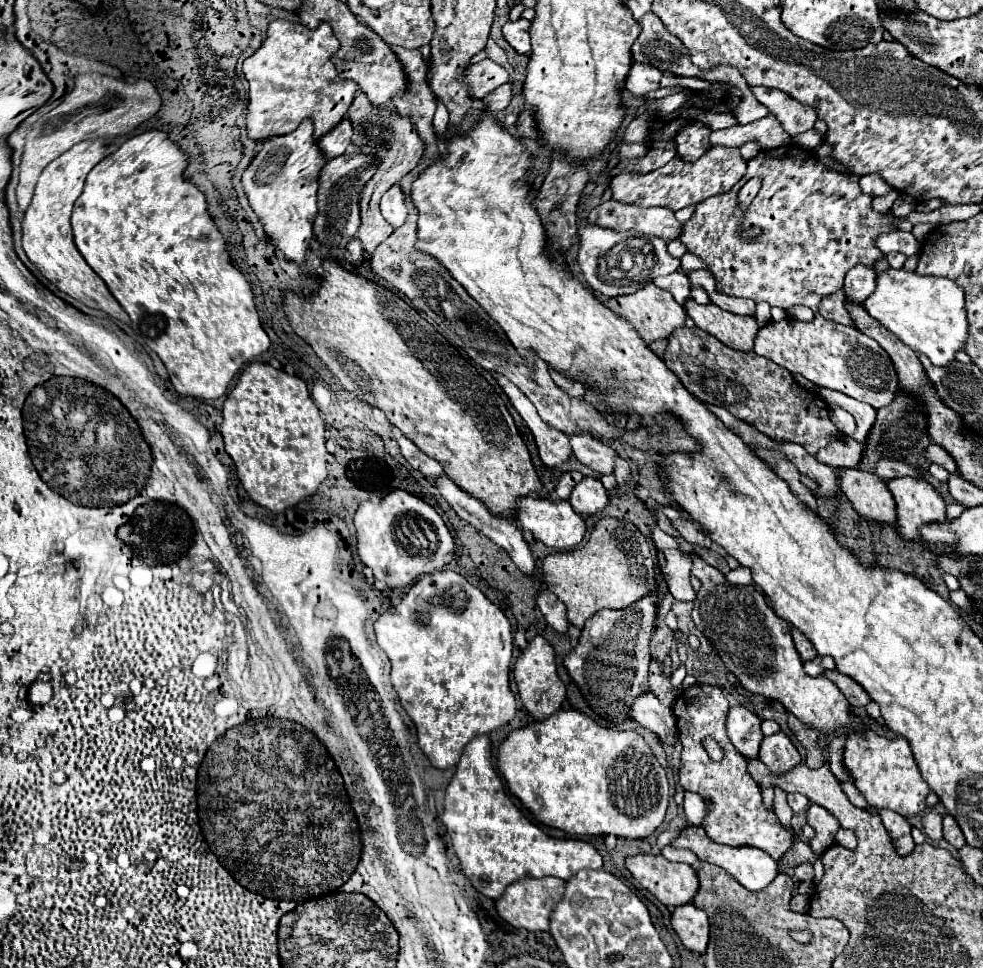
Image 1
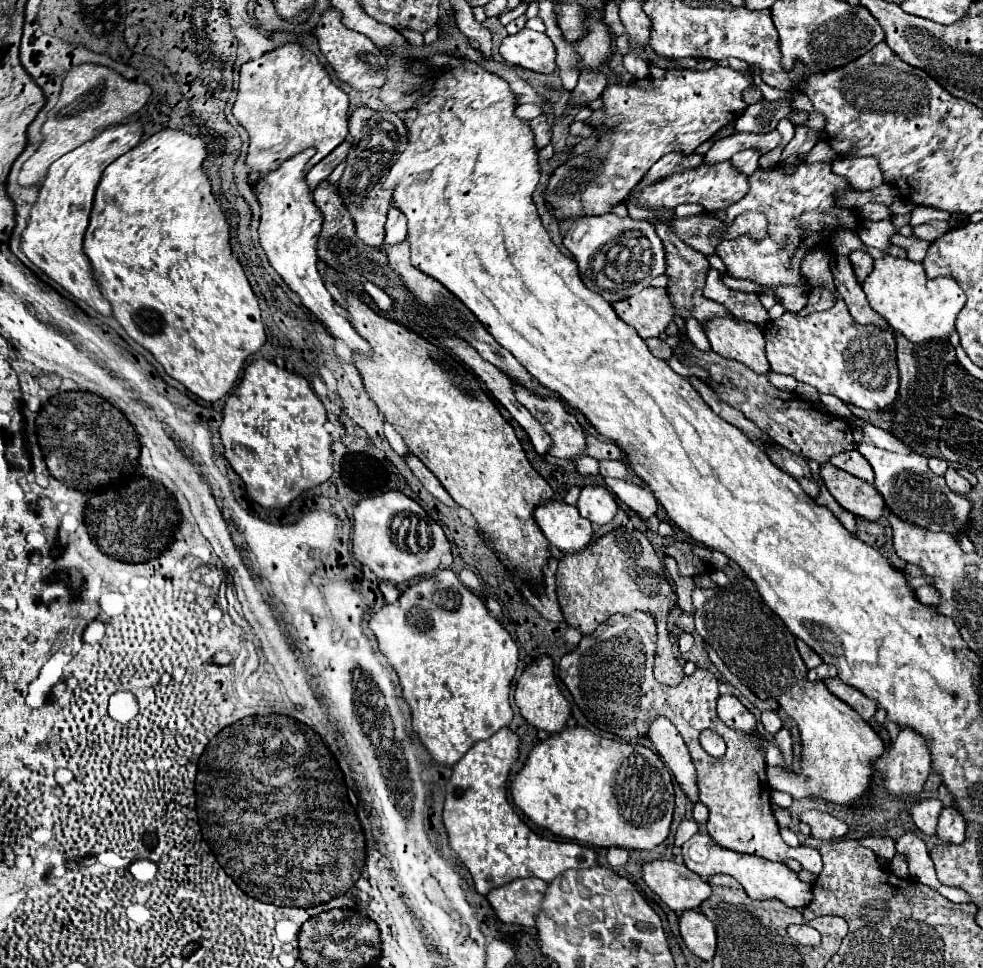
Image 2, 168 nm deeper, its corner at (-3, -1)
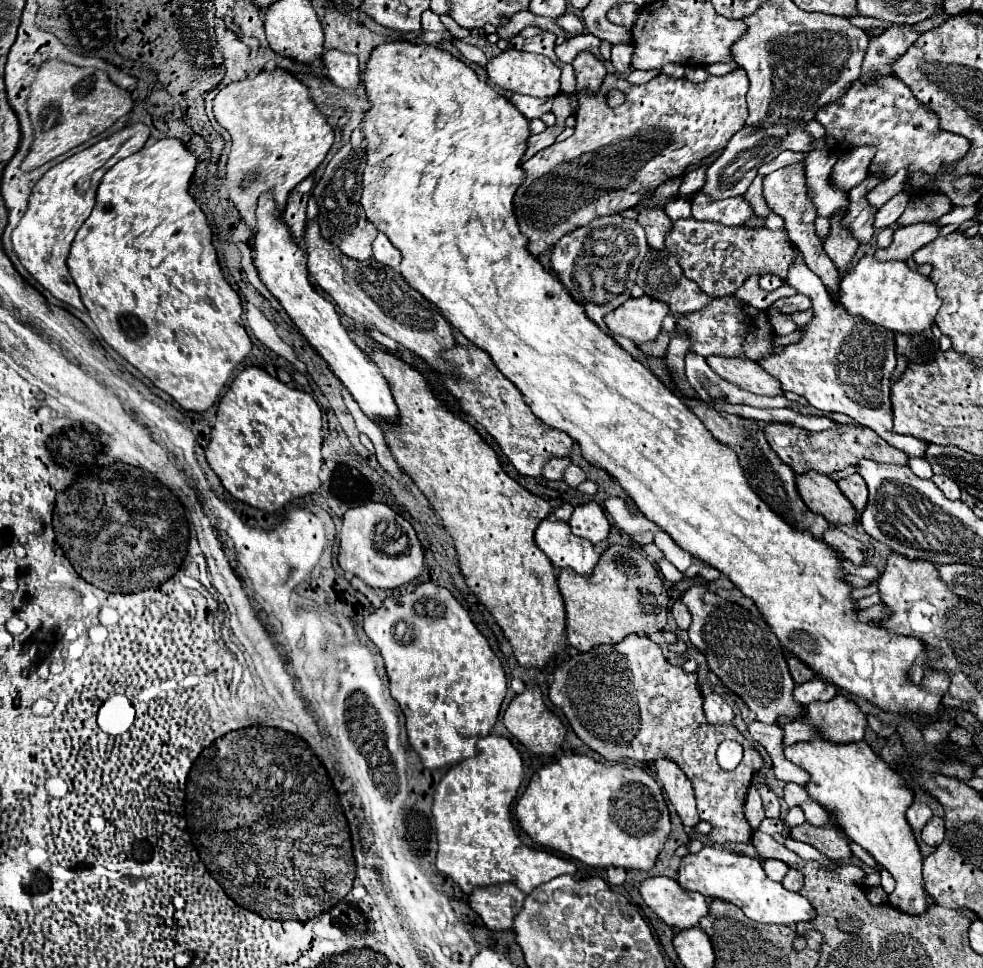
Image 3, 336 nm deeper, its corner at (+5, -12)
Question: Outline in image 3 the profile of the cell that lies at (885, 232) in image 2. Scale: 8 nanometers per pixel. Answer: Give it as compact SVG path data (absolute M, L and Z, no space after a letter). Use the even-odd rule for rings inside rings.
M898 193L898 195L894 195L890 201L886 201L886 203L878 209L878 213L876 213L876 221L874 221L876 229L884 229L884 227L894 225L896 219L904 213L908 201L910 201L908 193Z

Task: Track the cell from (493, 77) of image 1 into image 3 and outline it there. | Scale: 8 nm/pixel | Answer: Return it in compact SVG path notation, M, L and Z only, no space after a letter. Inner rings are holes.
M392 41L392 43L382 43L382 45L374 47L370 53L370 59L366 63L364 87L366 87L366 95L370 101L370 109L366 111L366 115L362 119L362 135L364 135L364 143L366 143L366 147L364 147L366 163L362 169L360 203L366 211L366 219L370 223L374 223L376 229L382 231L394 243L394 247L400 249L400 253L404 257L400 263L400 273L404 275L404 279L408 279L408 285L418 289L424 297L428 297L430 303L434 303L440 309L440 313L448 319L448 323L452 327L460 329L460 333L468 341L472 341L474 345L480 345L484 351L488 351L488 355L492 357L498 371L502 371L502 375L508 381L512 381L516 385L516 389L524 395L524 401L528 403L532 413L536 417L540 417L546 425L552 425L552 427L568 433L580 445L582 457L590 465L610 473L620 483L620 487L628 493L628 497L634 501L634 505L642 511L644 517L648 517L662 531L666 531L690 555L694 555L694 557L702 559L704 563L716 567L746 597L750 597L756 603L756 607L760 609L760 613L764 615L772 633L780 639L780 643L790 653L800 657L814 673L818 673L824 679L830 679L832 683L836 683L838 687L842 687L848 693L854 693L858 697L864 697L864 699L876 703L884 711L896 711L896 713L912 711L912 713L928 713L928 715L936 713L936 709L942 703L942 695L948 689L950 677L946 673L928 669L926 671L928 675L924 677L922 685L914 685L908 681L908 667L914 663L914 659L918 655L924 653L924 643L920 643L914 637L890 635L876 623L856 621L858 609L854 607L854 599L850 597L852 587L842 581L842 575L844 575L844 569L840 565L842 557L832 547L828 547L824 541L814 539L808 531L796 531L796 527L782 521L762 499L758 499L758 495L746 483L746 477L744 477L744 471L738 463L736 453L730 447L718 443L710 435L710 431L704 429L700 419L682 403L682 399L678 395L674 395L670 389L666 389L664 383L656 375L652 375L652 371L648 367L644 367L630 353L626 353L610 335L606 335L600 327L596 327L594 321L588 321L584 307L580 307L578 303L574 303L570 299L570 295L568 295L568 291L564 291L564 285L560 283L560 279L554 273L548 273L532 255L528 255L528 251L526 251L528 239L524 235L520 235L516 215L514 215L514 207L512 207L514 193L516 193L518 185L524 181L524 171L520 169L520 161L522 161L522 155L526 151L526 139L530 135L528 119L498 89L494 89L486 81L482 81L474 69L470 69L464 61L460 61L458 57L454 57L452 53L444 51L438 45L426 45L426 43L418 45L418 43L408 43L408 41L400 41L400 43Z

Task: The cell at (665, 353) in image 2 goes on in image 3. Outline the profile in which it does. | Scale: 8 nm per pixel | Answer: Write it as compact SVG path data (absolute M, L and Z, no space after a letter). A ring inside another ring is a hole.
M662 331L654 341L650 341L650 343L642 343L642 345L638 345L646 355L652 355L652 357L664 357L666 355L666 349L668 349L668 343L670 343L670 333L666 333L666 331Z

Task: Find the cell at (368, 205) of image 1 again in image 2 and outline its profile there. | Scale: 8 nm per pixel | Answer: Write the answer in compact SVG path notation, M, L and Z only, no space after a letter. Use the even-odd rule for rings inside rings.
M360 106L350 112L348 124L352 148L346 158L346 170L340 178L340 194L344 196L344 204L356 222L358 238L368 246L378 248L384 242L384 220L392 196L392 190L384 190L382 182L386 180L390 166L406 150L408 128L398 118L398 114L388 110L372 110L368 106Z

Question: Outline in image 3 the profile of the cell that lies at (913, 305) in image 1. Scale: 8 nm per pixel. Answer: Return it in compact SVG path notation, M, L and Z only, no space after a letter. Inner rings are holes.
M864 255L840 279L838 303L850 315L864 317L894 333L920 333L930 329L942 301L936 295L934 283L904 261L878 261L874 255Z

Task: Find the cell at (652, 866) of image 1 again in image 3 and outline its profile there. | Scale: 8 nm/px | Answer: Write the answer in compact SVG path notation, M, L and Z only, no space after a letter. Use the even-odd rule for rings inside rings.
M652 877L640 885L644 903L672 929L690 929L708 913L708 903L702 895L682 889L670 877Z

